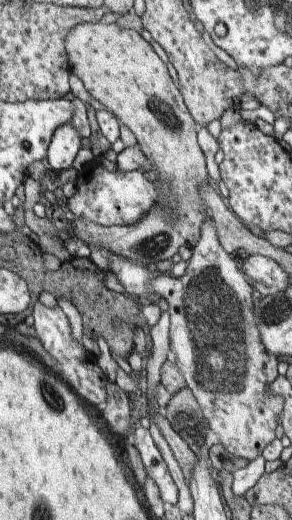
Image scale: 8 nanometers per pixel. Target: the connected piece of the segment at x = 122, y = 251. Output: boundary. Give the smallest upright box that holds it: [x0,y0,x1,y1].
[65,22,210,268]

